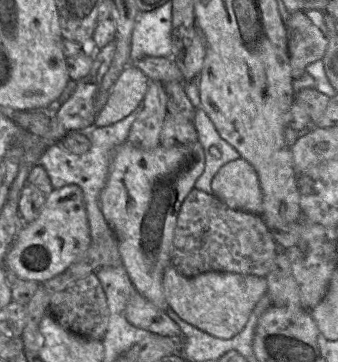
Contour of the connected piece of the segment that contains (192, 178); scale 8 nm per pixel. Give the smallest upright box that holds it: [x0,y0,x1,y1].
[100,140,205,311]

